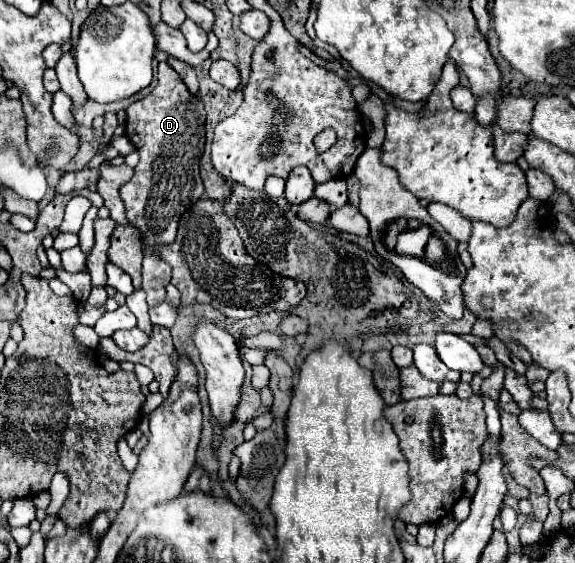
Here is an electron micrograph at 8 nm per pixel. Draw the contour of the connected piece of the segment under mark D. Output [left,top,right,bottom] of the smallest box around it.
[120,64,204,246]

